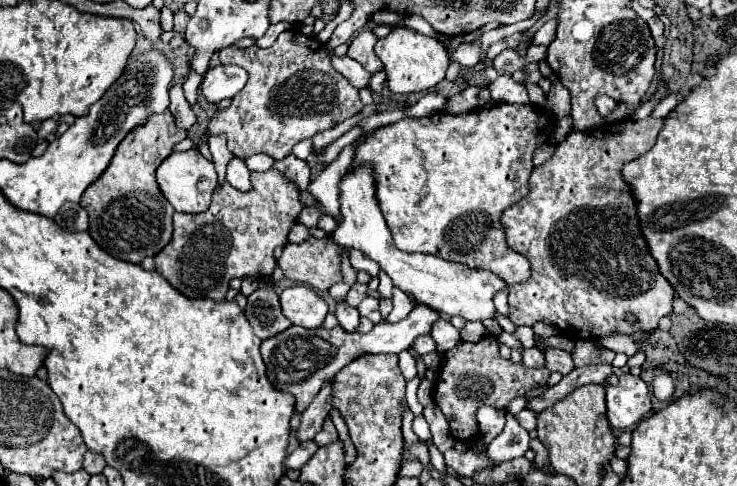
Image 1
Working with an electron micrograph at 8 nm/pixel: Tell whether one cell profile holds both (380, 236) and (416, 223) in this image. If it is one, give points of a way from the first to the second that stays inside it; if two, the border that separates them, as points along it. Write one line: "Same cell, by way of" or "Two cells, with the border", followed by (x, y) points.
Two cells, with the border (377, 196), (382, 208), (382, 215), (386, 218), (386, 223), (390, 228), (394, 243), (406, 253), (423, 253), (438, 257)

